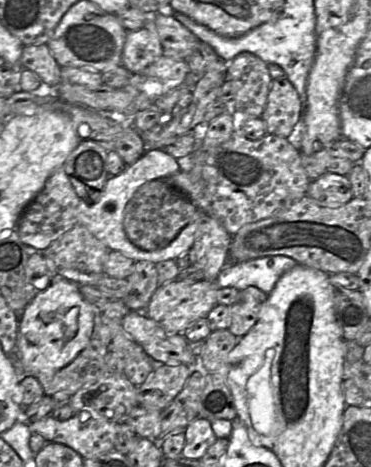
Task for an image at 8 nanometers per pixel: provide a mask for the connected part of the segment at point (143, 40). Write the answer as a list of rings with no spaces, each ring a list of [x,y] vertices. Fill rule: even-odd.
[[[153,23],[128,31],[122,54],[122,65],[132,74],[143,74],[145,69],[164,55]]]

